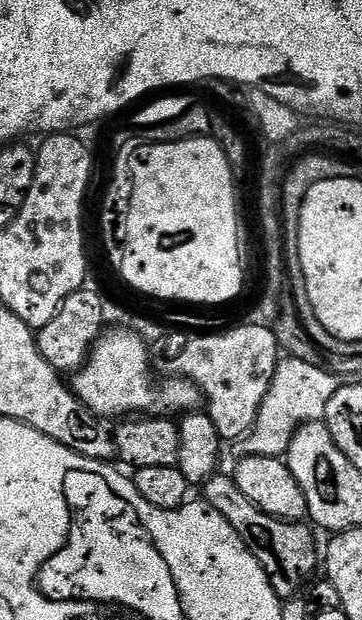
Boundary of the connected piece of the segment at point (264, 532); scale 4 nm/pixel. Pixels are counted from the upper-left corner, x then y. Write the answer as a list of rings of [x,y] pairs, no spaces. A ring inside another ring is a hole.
[[[231,473],[213,474],[203,482],[202,490],[204,490],[203,501],[218,512],[222,512],[226,520],[230,520],[234,532],[242,536],[248,551],[258,560],[258,564],[262,564],[264,577],[271,584],[275,597],[281,600],[297,597],[301,593],[300,589],[304,585],[307,587],[313,581],[312,573],[315,572],[316,566],[318,570],[318,550],[316,554],[316,538],[312,535],[311,525],[303,521],[284,522],[280,518],[262,512],[246,497],[242,488],[238,488],[236,479]]]

